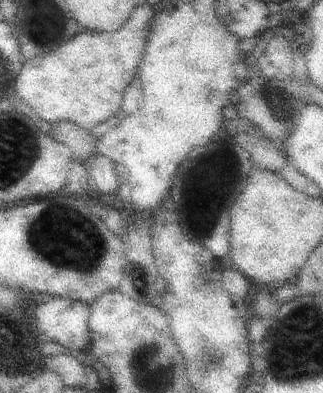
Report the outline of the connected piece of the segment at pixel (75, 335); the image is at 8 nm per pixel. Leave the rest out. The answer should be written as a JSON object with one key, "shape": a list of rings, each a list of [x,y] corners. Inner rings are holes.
{"shape":[[[54,297],[44,304],[36,304],[34,320],[36,320],[36,328],[46,338],[46,341],[54,340],[68,350],[86,352],[90,348],[90,314],[91,306],[80,300]]]}

